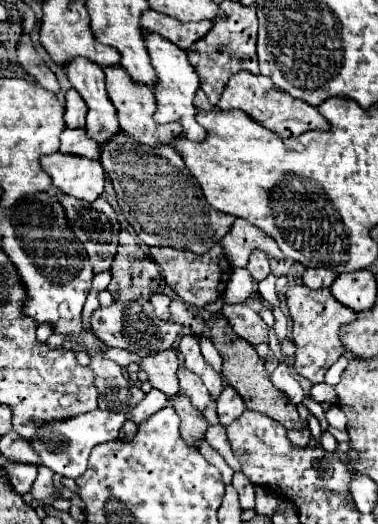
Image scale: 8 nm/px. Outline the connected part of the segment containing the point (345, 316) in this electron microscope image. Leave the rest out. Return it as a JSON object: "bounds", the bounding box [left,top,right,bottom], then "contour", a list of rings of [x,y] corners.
{"bounds":[286,285,356,383],"contour":[[[304,285],[300,287],[288,287],[286,291],[288,311],[292,317],[292,341],[296,345],[296,357],[294,357],[294,371],[302,377],[306,377],[312,383],[322,383],[324,373],[332,363],[338,361],[338,357],[344,353],[344,347],[338,339],[338,329],[342,323],[354,321],[356,313],[348,311],[340,301],[336,301],[330,293],[330,289],[324,291],[312,291]]]}

